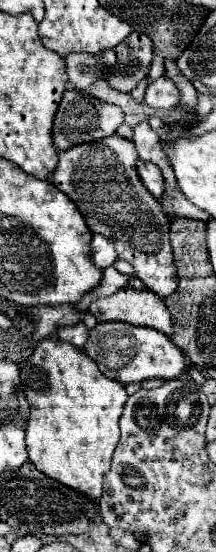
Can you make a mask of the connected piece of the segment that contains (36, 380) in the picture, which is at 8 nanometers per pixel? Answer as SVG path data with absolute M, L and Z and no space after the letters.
M51 339L41 341L31 359L21 365L21 379L31 405L31 419L27 423L27 453L31 463L47 477L97 503L103 493L103 475L111 467L111 457L119 441L119 417L129 399L125 387L105 379L105 375L101 375L97 365L81 349Z

